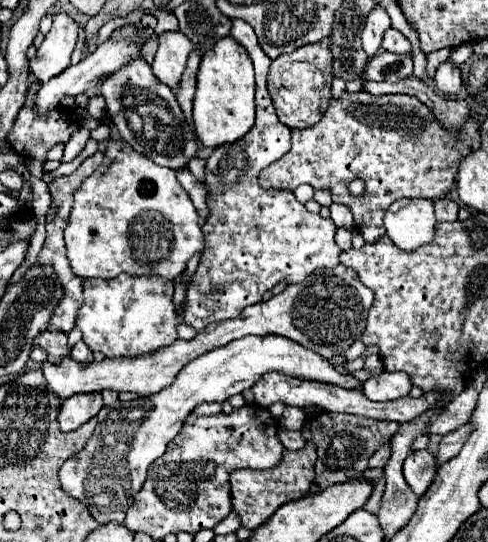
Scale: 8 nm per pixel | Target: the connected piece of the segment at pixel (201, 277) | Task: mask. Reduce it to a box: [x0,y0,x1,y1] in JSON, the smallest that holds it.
[184,19,342,331]

